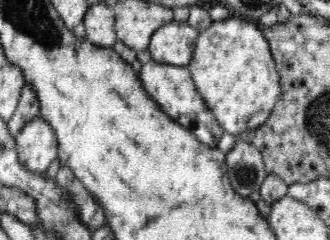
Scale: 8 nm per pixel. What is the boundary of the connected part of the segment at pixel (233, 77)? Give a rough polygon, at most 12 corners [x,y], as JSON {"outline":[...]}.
{"outline":[[213,21],[187,67],[227,134],[268,120],[282,92],[259,25]]}

